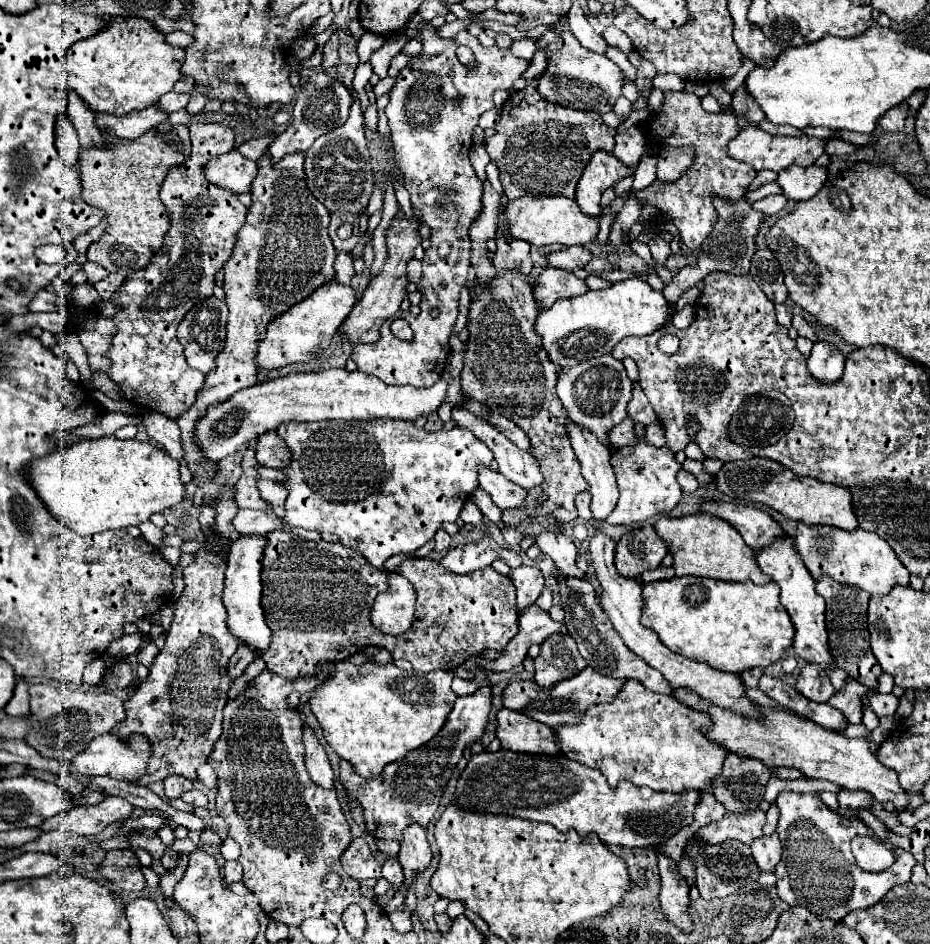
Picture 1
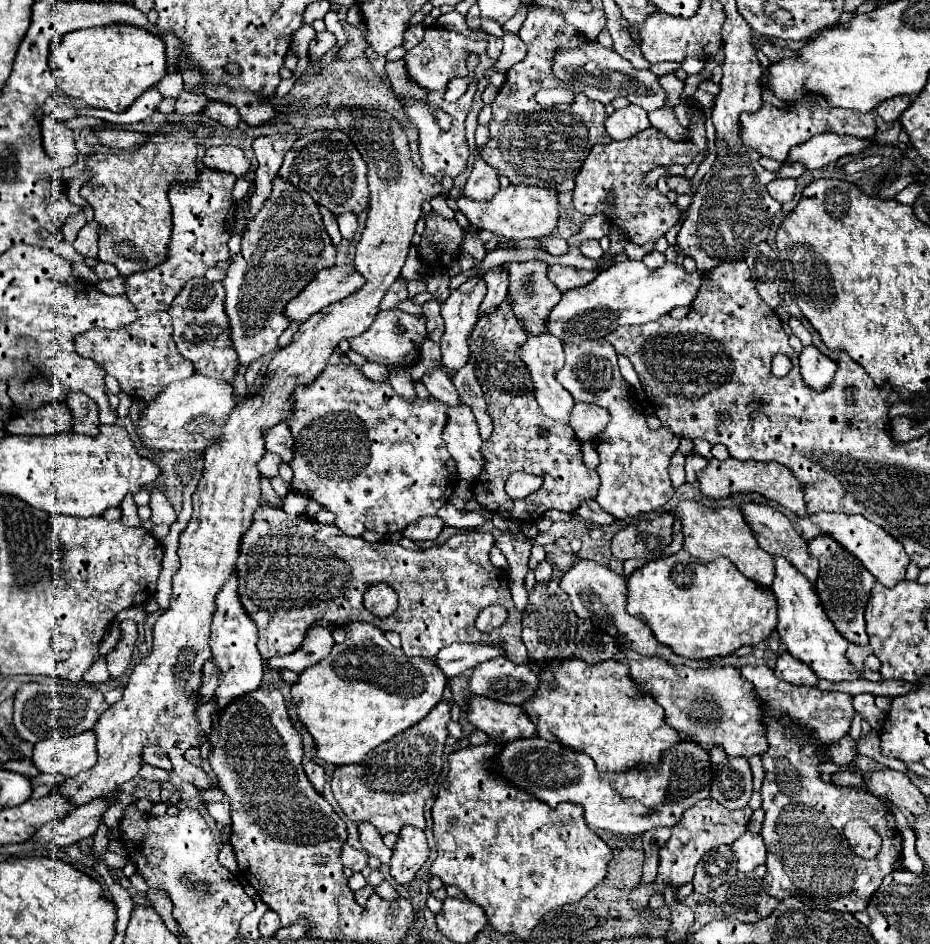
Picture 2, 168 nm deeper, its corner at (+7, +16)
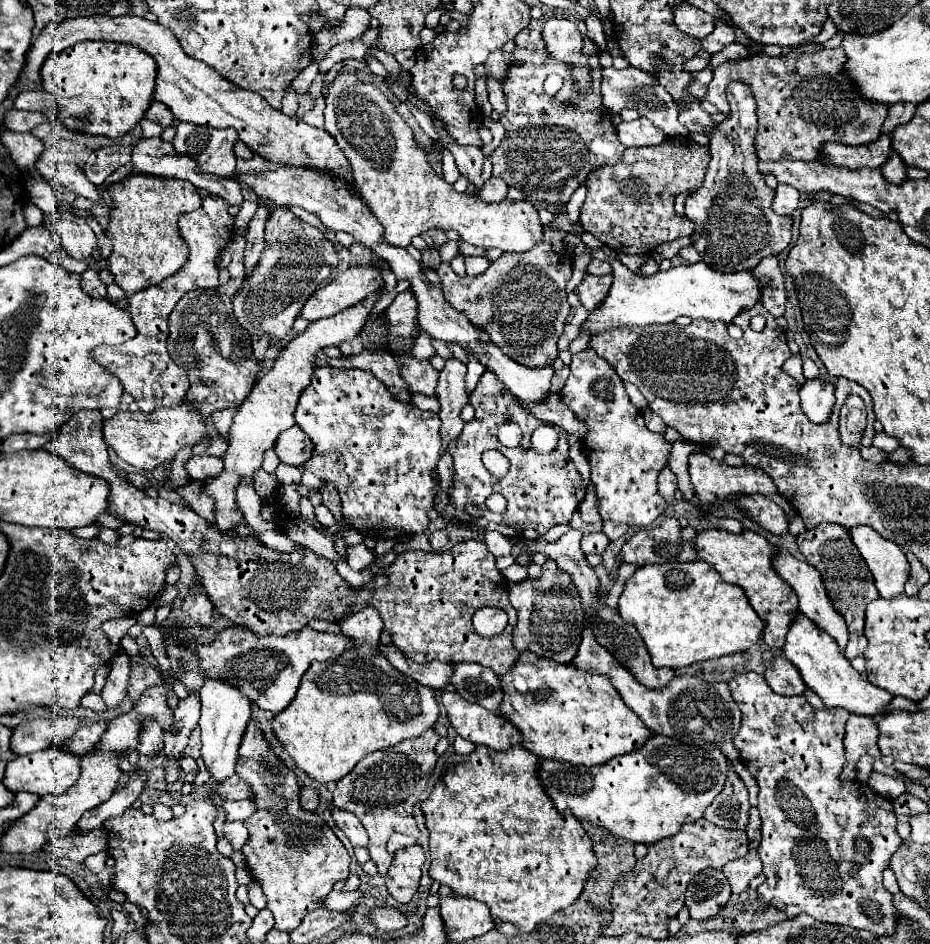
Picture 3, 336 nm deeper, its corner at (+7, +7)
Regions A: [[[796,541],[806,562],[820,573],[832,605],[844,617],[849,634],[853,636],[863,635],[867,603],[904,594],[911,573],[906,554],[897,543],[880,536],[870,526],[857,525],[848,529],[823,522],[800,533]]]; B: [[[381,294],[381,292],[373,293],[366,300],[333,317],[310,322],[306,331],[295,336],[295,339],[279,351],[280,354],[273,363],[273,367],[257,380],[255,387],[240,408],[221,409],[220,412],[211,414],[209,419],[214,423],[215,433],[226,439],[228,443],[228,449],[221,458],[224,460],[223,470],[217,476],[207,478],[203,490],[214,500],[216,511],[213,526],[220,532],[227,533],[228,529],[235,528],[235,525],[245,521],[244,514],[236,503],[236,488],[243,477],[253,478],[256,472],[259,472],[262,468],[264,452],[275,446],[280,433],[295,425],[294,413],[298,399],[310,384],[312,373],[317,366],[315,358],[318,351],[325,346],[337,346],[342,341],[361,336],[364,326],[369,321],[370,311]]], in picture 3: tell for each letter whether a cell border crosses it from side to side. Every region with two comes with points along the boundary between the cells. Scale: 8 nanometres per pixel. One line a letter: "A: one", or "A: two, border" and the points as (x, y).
A: two, border (849, 529), (848, 535), (866, 563), (879, 597)
B: two, border (237, 408), (230, 425), (228, 440)

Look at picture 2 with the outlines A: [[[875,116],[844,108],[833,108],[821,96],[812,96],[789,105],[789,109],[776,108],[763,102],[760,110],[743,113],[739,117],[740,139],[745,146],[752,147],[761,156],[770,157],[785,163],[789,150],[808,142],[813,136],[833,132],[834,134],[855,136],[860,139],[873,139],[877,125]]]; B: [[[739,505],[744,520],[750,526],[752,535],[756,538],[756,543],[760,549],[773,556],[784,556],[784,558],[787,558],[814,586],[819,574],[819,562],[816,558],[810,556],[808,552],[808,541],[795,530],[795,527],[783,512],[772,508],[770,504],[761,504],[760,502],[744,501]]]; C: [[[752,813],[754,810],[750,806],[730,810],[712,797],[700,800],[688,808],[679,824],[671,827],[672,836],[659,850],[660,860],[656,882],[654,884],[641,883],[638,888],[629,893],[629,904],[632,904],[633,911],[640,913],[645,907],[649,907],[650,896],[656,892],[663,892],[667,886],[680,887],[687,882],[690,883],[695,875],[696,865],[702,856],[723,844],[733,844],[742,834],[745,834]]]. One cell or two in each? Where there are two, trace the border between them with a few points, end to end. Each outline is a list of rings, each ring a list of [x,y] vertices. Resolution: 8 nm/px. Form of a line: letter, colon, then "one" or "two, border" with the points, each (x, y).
A: one
B: one
C: one

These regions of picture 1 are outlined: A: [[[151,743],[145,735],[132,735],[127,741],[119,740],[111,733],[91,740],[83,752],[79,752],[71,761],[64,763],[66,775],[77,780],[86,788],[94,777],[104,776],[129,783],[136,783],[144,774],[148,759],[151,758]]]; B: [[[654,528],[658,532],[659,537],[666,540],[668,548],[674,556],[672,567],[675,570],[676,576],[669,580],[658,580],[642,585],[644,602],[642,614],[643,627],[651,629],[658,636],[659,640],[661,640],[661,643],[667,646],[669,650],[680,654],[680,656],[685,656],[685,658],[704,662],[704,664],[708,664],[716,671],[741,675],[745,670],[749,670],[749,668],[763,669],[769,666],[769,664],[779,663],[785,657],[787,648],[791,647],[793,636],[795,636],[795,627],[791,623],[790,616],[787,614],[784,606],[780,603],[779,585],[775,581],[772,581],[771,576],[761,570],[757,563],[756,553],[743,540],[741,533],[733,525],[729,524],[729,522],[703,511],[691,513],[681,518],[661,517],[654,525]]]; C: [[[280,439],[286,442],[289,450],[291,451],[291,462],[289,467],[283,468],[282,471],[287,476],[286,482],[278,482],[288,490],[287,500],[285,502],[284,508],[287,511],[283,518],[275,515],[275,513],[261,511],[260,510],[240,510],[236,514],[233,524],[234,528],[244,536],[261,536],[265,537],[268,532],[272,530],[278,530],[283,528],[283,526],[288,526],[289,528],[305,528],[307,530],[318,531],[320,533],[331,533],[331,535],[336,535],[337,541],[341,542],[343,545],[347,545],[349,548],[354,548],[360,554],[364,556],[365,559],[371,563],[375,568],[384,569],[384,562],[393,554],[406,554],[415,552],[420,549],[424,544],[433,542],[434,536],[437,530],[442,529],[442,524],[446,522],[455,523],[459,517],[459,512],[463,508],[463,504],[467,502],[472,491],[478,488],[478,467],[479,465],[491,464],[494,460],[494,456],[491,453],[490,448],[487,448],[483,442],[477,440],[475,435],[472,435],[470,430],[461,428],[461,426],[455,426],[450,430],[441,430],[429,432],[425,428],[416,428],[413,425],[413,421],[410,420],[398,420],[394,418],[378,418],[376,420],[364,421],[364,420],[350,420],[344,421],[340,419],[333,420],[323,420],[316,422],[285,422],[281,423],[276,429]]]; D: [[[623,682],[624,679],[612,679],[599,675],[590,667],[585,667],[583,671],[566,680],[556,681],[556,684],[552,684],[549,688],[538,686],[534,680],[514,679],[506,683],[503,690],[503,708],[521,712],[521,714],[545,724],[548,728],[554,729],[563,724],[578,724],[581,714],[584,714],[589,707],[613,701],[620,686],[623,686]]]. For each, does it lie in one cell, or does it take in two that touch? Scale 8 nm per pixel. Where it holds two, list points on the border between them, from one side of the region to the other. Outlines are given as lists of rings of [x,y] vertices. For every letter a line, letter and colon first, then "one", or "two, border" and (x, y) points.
A: one
B: two, border (676, 576), (689, 574), (735, 581), (749, 579), (758, 584), (771, 581)
C: one
D: one

